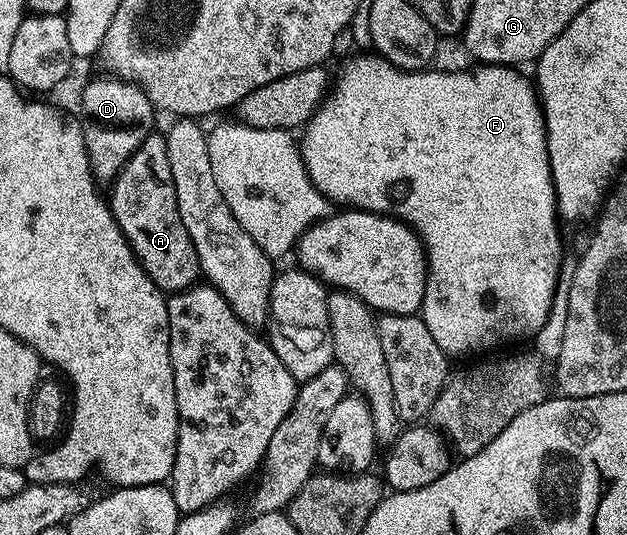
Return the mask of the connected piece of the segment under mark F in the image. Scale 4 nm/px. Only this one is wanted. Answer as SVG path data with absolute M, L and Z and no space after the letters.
M377 53L371 55L359 55L356 59L351 59L339 71L339 76L334 76L333 86L328 90L326 99L323 100L322 107L315 110L315 116L308 121L302 128L301 134L301 150L303 152L303 164L309 173L309 177L313 181L313 185L326 198L330 199L332 204L342 205L347 209L358 209L361 211L371 211L375 215L390 215L392 219L400 219L407 226L414 229L419 234L419 239L423 243L423 250L427 253L427 292L423 298L421 308L421 317L425 321L425 325L429 329L429 333L433 333L433 341L437 341L437 345L448 356L455 355L471 355L474 351L487 351L490 347L495 347L499 342L511 343L514 339L527 339L538 336L541 325L547 323L547 318L551 312L551 306L555 303L555 292L559 289L559 280L564 274L563 271L563 235L559 232L559 223L561 224L561 216L559 206L555 200L555 186L553 185L553 177L551 176L551 166L549 165L549 153L547 152L547 126L543 120L543 105L539 101L539 92L536 84L530 78L527 79L522 75L522 70L516 69L514 66L501 67L497 63L488 63L486 65L476 66L475 75L471 71L435 71L436 69L424 69L422 71L403 71L399 67L395 67L387 59L382 59Z

